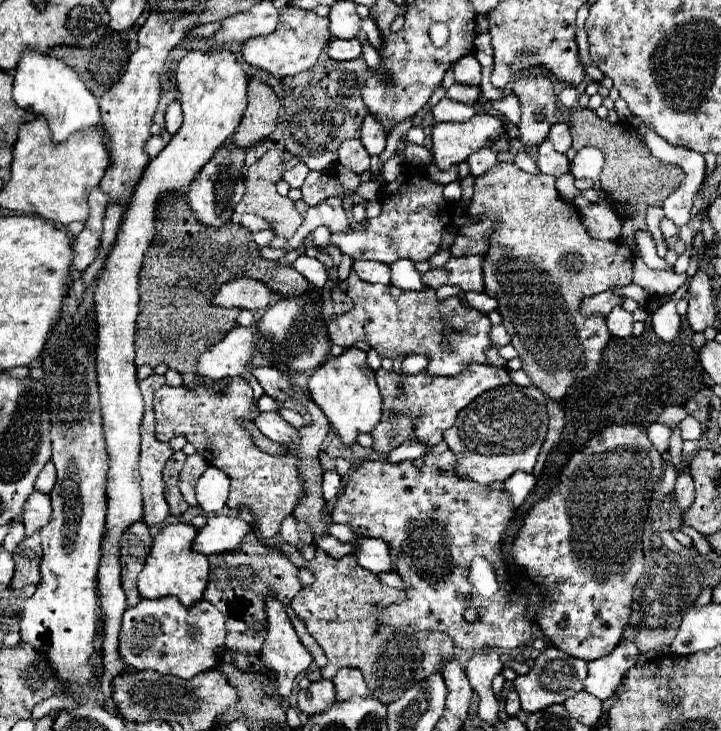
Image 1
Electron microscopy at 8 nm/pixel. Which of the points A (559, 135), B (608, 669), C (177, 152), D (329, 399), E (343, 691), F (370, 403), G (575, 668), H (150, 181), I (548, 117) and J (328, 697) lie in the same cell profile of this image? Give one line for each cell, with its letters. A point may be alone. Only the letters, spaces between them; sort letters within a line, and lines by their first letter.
A
B
C H
D F
E
G
I
J

